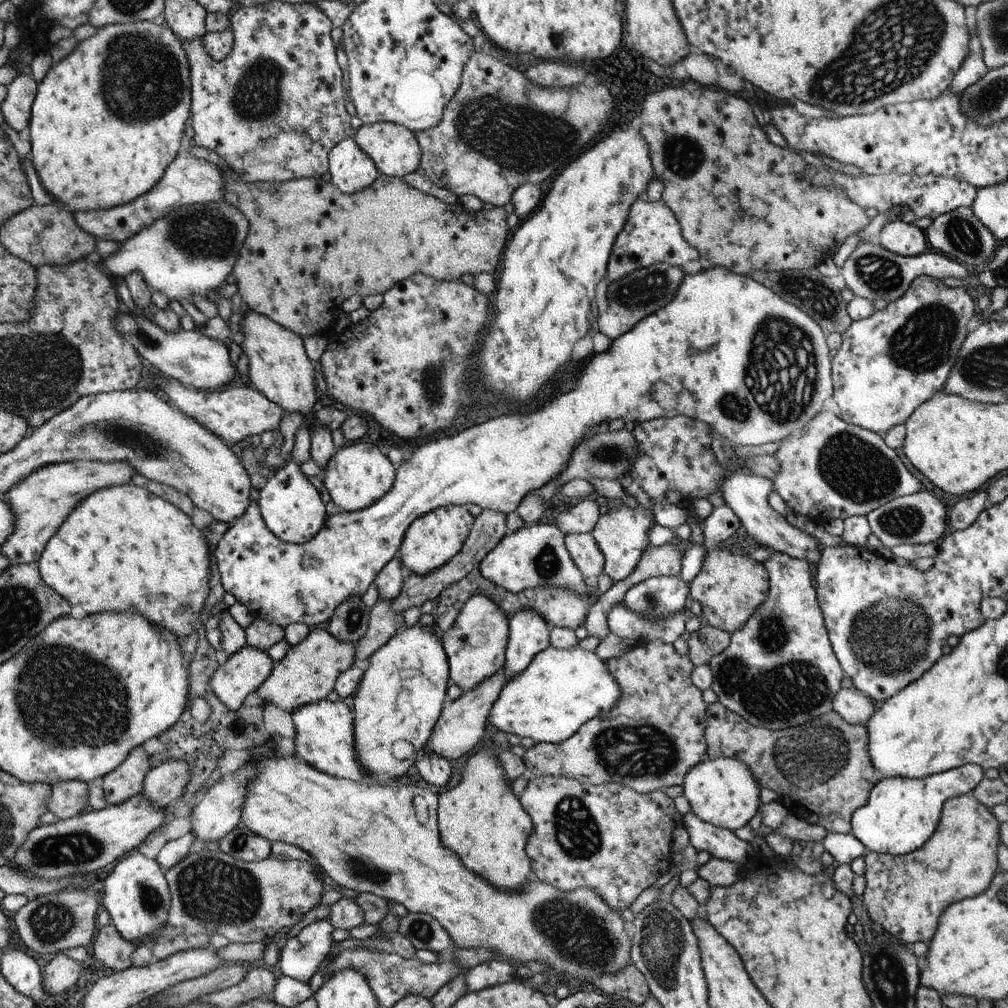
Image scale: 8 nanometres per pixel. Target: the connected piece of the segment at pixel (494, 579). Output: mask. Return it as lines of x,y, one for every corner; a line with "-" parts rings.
552,524
526,525
521,530
508,533
503,540
482,560
480,573
498,587
511,594
537,587
568,589
576,595
585,595
595,603
602,594
598,588
586,584
584,576
569,556
565,535

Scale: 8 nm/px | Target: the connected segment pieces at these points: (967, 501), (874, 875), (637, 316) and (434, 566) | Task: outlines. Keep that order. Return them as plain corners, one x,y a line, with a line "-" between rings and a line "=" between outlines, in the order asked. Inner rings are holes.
976,492
970,498
964,498
964,500
956,502
954,507
947,512
949,531
956,532
969,528
987,506
986,492
=
972,793
948,800
943,807
941,820
936,833
915,852
892,856
889,853
870,852
866,861
866,889
861,904
868,911
870,919
894,934
902,943
923,942
927,945
935,936
940,916
956,902
979,896
991,886
991,881
999,871
997,866
997,847
1000,822
986,806
975,800
=
655,263
640,268
629,276
608,284
606,302
608,310
598,318
598,328
602,334
616,341
621,335
629,332
640,320
647,318
667,306
678,293
678,288
684,278
684,270
667,263
=
453,505
438,508
414,520
406,530
397,553
401,566
404,567
404,570
417,576
427,576
441,568
460,552
474,522
475,518
464,506

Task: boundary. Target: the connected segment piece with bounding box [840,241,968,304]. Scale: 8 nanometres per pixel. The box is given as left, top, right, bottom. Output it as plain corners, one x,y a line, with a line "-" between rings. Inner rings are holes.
877,241
873,243
858,244
857,248
850,254
850,257
846,262
844,262
844,267
840,269
840,273
844,277
846,287
852,290
855,296
857,295
861,298
866,298
872,302
884,300
886,304
900,299
908,291
908,288
913,284
913,281
920,276
928,276
929,278
934,278
938,281
944,280
944,278
957,278
963,281
968,276
968,271
962,264
951,260
944,254
926,252
926,254
904,257
885,250

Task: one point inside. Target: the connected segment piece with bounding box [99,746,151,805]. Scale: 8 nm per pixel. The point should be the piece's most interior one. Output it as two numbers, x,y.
123,783

